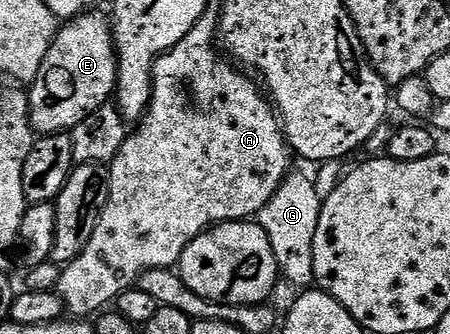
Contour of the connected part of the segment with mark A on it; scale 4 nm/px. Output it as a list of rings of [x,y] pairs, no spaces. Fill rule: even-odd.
[[[207,16],[201,18],[190,29],[188,36],[184,36],[184,40],[180,40],[180,44],[166,50],[155,60],[154,67],[150,70],[150,103],[146,113],[137,123],[137,126],[139,125],[138,131],[135,134],[133,131],[127,137],[126,143],[122,145],[118,155],[108,163],[110,191],[108,192],[106,207],[103,208],[98,223],[95,224],[95,230],[92,232],[87,246],[78,256],[62,266],[62,275],[58,281],[56,292],[62,298],[63,307],[69,313],[70,310],[74,313],[71,315],[97,315],[99,312],[105,311],[117,299],[120,292],[131,289],[144,271],[168,270],[177,267],[181,263],[182,253],[186,251],[191,240],[198,238],[215,224],[253,219],[272,200],[273,194],[280,188],[286,176],[291,173],[290,158],[292,159],[292,151],[286,145],[286,135],[282,133],[280,119],[269,97],[264,93],[263,87],[249,73],[235,68],[229,61],[221,60],[222,62],[218,62],[217,53],[219,54],[216,49],[216,22],[213,17]]]

